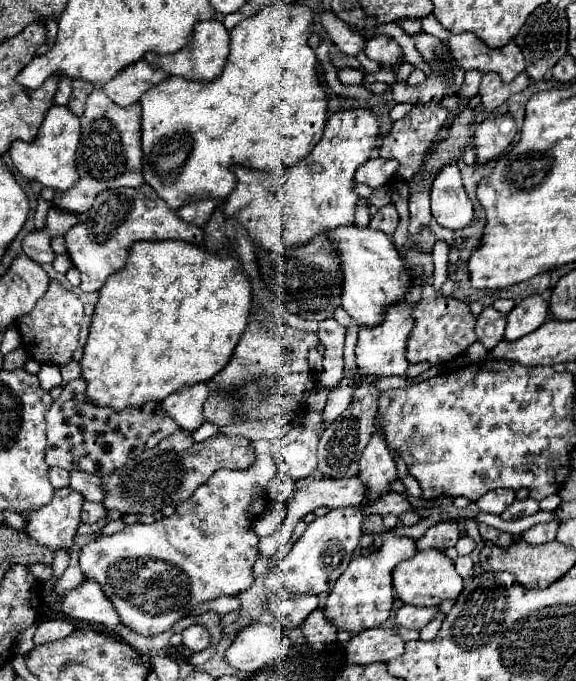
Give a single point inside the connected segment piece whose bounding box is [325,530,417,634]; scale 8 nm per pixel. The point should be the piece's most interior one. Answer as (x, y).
(362, 597)

